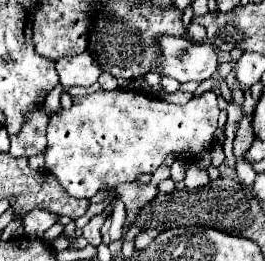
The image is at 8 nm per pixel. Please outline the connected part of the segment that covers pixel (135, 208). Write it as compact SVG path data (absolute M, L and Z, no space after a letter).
M133 181L133 183L123 183L123 185L119 185L119 187L115 189L115 193L117 193L117 197L125 203L125 209L127 209L127 219L125 219L125 223L123 223L123 237L125 237L127 229L133 225L133 221L135 221L135 217L139 215L141 207L145 207L149 201L153 201L159 191L157 191L157 187L151 185L151 183L145 183L145 185L143 185L143 183Z

